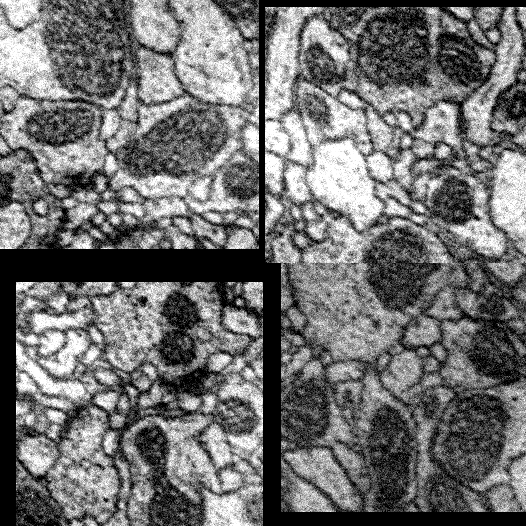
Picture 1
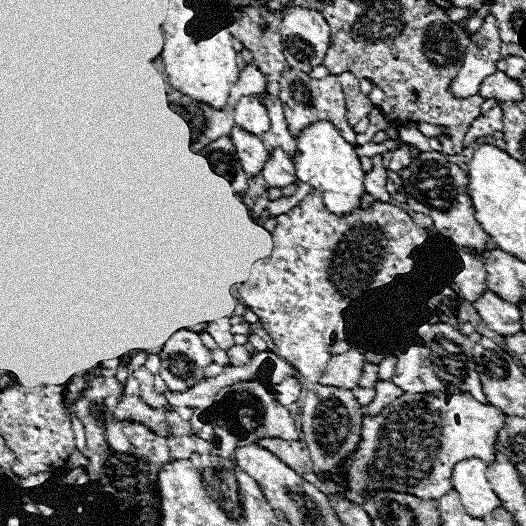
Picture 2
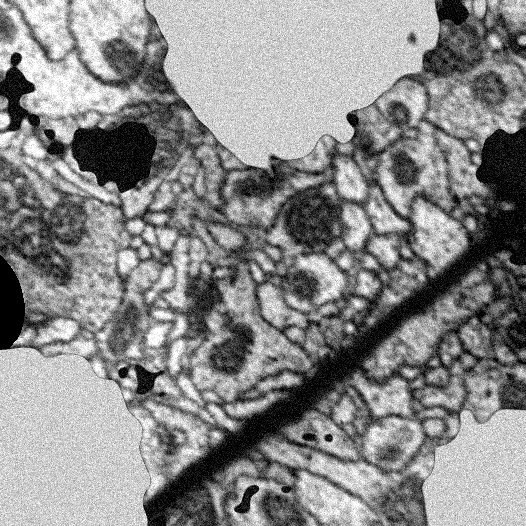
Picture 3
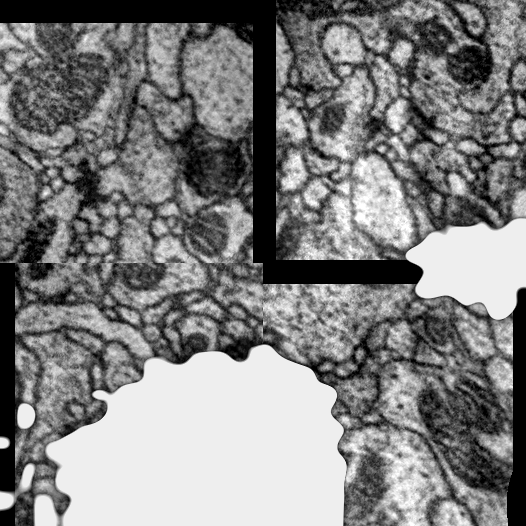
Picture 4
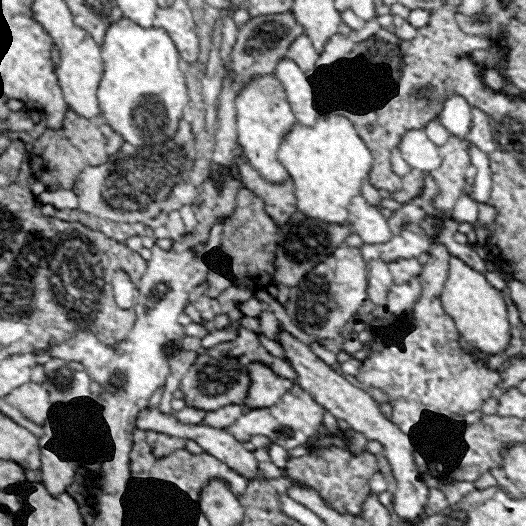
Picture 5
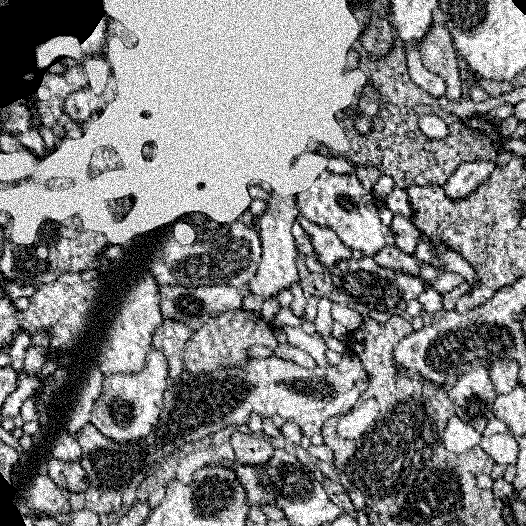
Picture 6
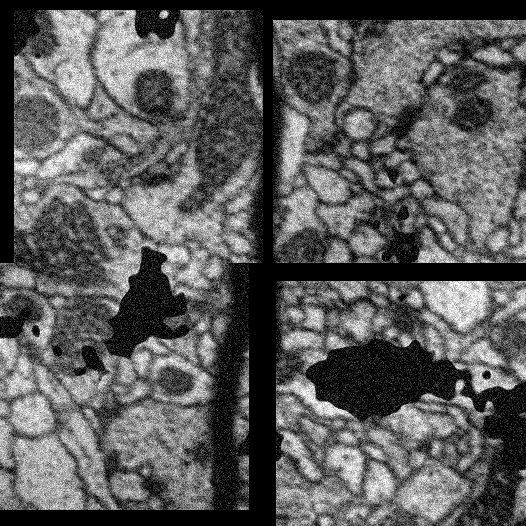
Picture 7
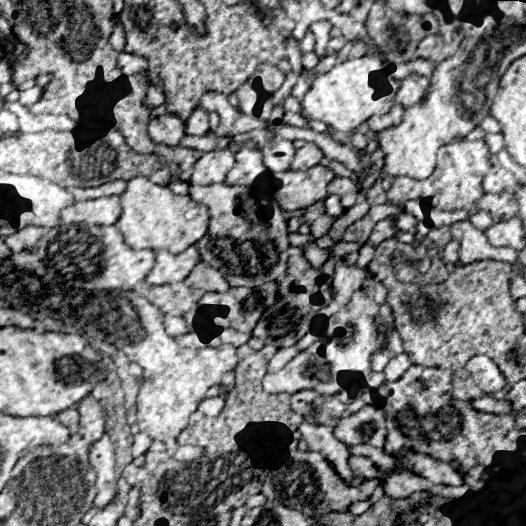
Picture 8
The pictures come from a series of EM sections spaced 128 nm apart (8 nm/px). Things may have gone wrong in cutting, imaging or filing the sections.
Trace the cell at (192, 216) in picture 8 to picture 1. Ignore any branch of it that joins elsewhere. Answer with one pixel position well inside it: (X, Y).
(210, 60)

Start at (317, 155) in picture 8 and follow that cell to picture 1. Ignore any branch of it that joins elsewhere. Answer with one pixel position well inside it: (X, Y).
(294, 177)

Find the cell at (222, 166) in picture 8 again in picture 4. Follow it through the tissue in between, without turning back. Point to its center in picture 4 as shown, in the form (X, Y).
(291, 127)

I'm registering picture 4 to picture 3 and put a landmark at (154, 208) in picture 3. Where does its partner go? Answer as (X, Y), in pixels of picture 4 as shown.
(64, 154)

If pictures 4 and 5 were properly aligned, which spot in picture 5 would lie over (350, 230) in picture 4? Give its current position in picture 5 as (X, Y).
(429, 322)

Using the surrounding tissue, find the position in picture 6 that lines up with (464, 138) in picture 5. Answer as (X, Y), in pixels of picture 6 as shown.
(68, 302)

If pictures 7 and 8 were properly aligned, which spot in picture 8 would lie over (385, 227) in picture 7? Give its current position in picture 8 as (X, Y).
(257, 138)

